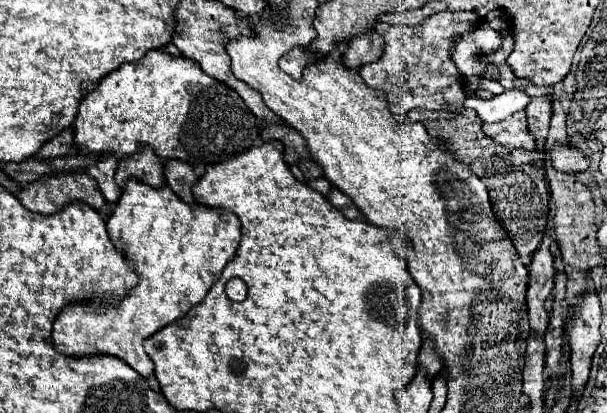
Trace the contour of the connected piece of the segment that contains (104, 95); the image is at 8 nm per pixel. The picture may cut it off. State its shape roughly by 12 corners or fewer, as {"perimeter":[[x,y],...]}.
{"perimeter":[[150,50],[82,100],[74,146],[190,166],[252,148],[254,114]]}

